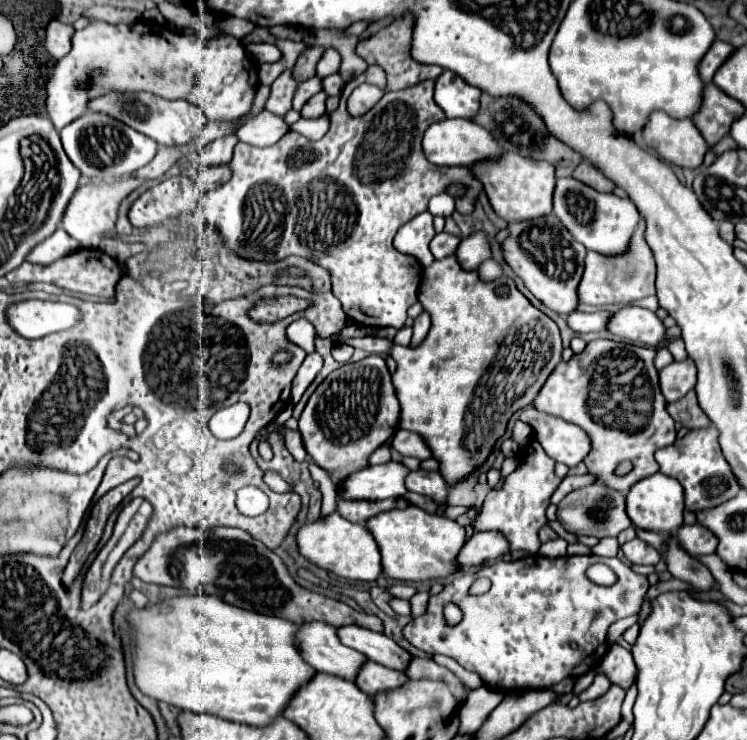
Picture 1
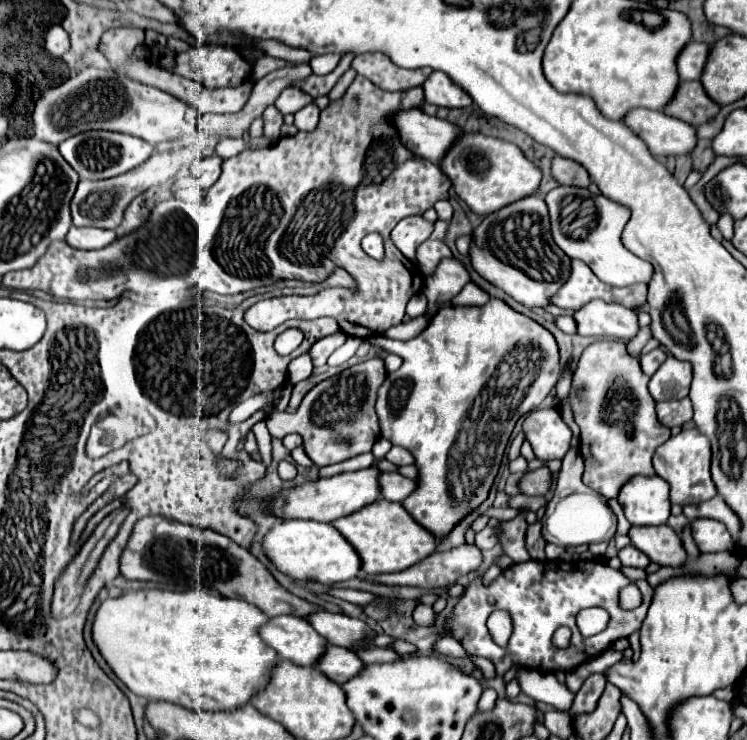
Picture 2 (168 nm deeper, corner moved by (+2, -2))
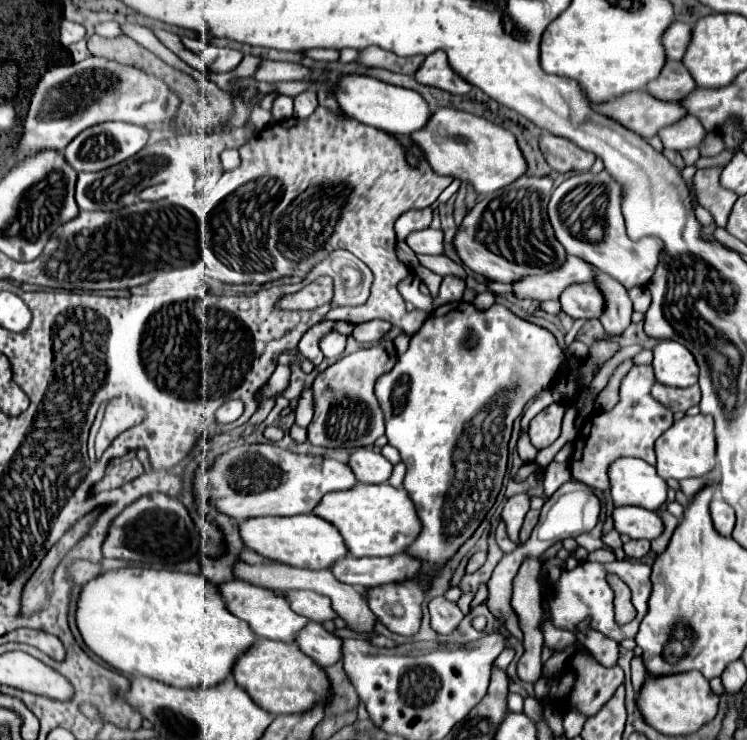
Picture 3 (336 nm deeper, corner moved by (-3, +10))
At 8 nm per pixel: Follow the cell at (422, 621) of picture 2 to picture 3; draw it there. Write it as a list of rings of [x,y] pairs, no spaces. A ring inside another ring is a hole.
[[[444,596],[434,598],[430,602],[430,616],[432,616],[432,628],[438,634],[450,634],[456,628],[456,624],[464,618],[458,604],[448,602]]]

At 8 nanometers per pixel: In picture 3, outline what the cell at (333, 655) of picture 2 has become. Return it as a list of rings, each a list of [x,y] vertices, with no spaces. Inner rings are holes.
[[[310,622],[306,628],[302,628],[296,644],[306,656],[310,656],[316,664],[324,668],[334,666],[342,660],[342,638],[328,632],[322,624]]]

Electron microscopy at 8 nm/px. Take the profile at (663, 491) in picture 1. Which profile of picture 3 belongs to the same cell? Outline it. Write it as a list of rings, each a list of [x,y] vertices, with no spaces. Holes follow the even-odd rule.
[[[618,458],[610,470],[610,496],[616,506],[658,510],[666,504],[666,482],[640,458]]]

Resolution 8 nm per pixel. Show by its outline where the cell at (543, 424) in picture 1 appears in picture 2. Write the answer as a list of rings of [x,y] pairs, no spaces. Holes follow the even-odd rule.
[[[539,408],[531,412],[523,422],[523,432],[539,460],[563,458],[573,438],[569,426],[553,408]]]

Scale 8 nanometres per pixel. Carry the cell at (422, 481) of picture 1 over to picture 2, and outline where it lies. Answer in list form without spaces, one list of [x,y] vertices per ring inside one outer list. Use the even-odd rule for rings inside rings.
[[[381,472],[379,474],[379,488],[381,488],[381,494],[385,500],[401,502],[401,500],[405,500],[405,496],[409,496],[415,490],[415,486],[417,486],[415,480],[403,478],[397,472]]]

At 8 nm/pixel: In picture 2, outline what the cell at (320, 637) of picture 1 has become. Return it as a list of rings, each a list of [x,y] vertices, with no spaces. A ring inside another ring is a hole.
[[[275,616],[259,628],[261,640],[271,646],[281,660],[291,660],[299,666],[313,666],[325,652],[327,642],[307,620],[297,616]]]

